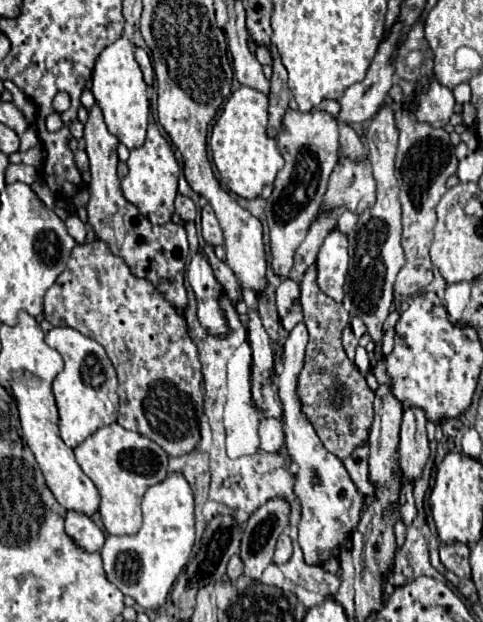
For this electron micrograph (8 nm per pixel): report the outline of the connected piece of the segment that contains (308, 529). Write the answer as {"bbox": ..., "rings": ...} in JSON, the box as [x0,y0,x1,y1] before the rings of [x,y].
{"bbox":[278,322,364,564],"rings":[[[300,322],[290,332],[284,344],[284,370],[278,376],[278,396],[284,408],[282,422],[284,422],[284,434],[286,434],[286,448],[290,458],[296,460],[300,466],[296,474],[296,486],[294,486],[294,492],[302,498],[302,520],[298,524],[298,530],[300,530],[298,542],[304,552],[304,560],[308,564],[318,564],[322,554],[332,556],[334,546],[342,546],[350,538],[350,534],[358,524],[364,498],[358,494],[342,462],[322,446],[320,438],[316,436],[316,430],[312,428],[310,420],[302,412],[302,404],[298,396],[298,376],[300,376],[300,368],[304,368],[306,344],[308,344],[308,330],[304,322]]]}

